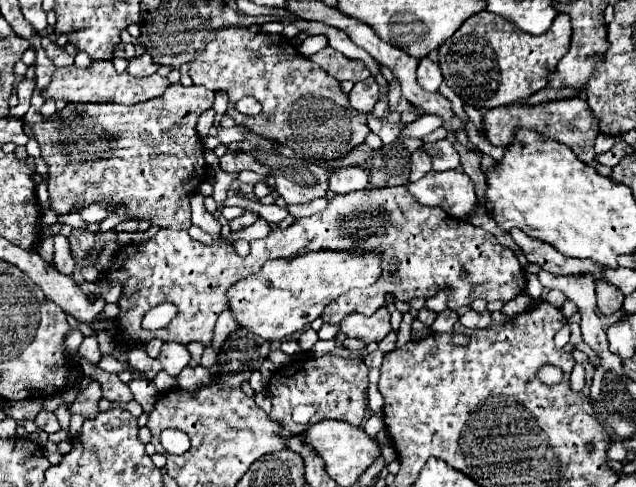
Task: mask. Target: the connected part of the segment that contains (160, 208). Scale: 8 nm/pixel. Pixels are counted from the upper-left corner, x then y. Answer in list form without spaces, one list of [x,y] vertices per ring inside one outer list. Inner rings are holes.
[[[175,83],[171,85],[163,97],[157,97],[157,99],[149,99],[145,103],[137,103],[137,105],[117,105],[117,103],[103,103],[103,105],[93,105],[93,103],[81,103],[81,105],[67,105],[63,111],[51,115],[51,117],[43,117],[43,123],[39,127],[39,131],[33,131],[35,133],[35,141],[39,143],[41,147],[41,157],[43,161],[47,163],[49,167],[49,195],[51,195],[51,209],[57,211],[57,213],[71,213],[73,205],[83,201],[83,203],[117,203],[117,201],[123,201],[127,205],[127,213],[137,217],[133,221],[127,221],[127,223],[121,223],[115,227],[115,231],[135,231],[139,221],[149,221],[157,227],[163,227],[163,229],[189,229],[191,227],[191,207],[189,207],[189,193],[193,193],[205,179],[207,179],[207,165],[205,165],[205,159],[203,159],[203,143],[195,131],[195,125],[197,125],[197,119],[203,111],[207,111],[209,107],[213,107],[213,97],[215,93],[209,91],[209,89],[201,89],[197,85],[191,85],[191,87],[183,87],[181,83]]]

